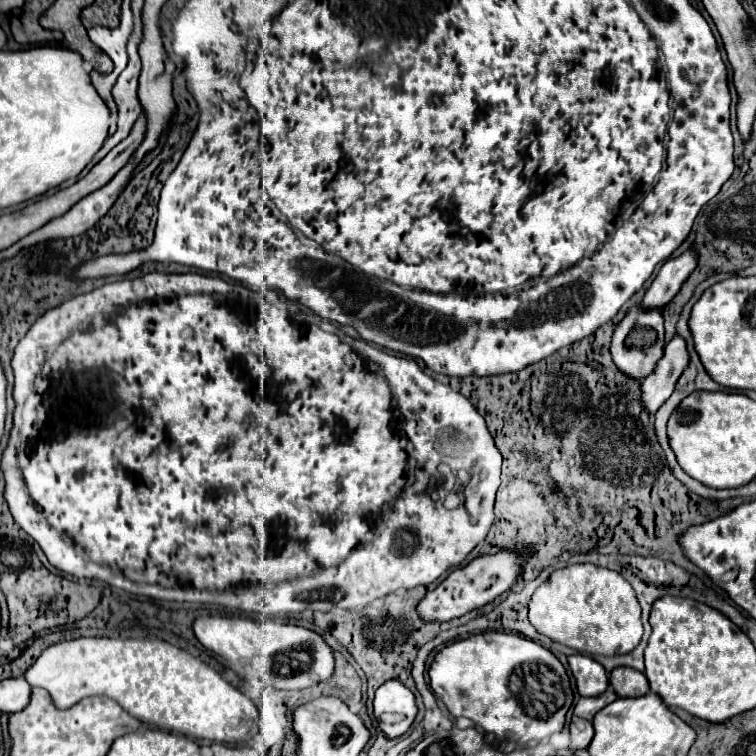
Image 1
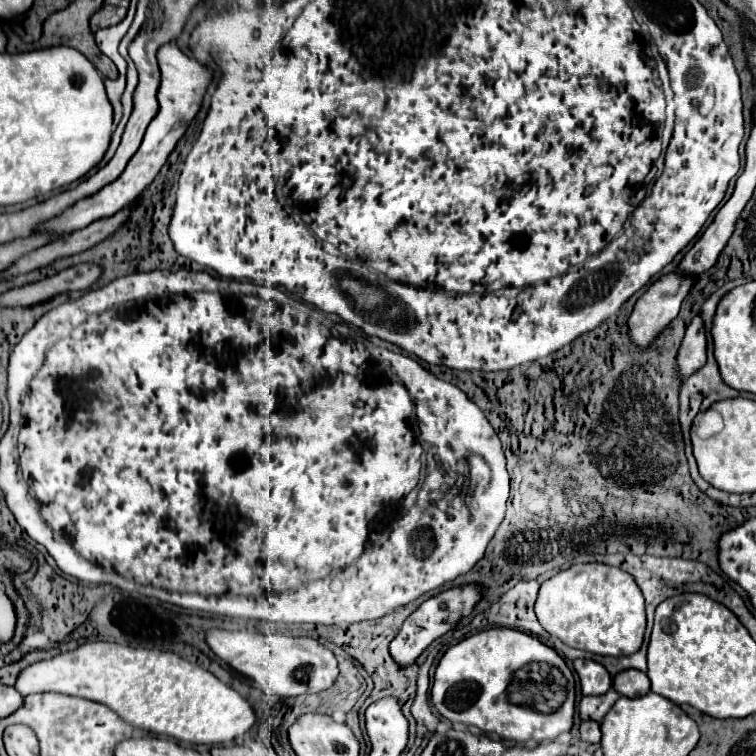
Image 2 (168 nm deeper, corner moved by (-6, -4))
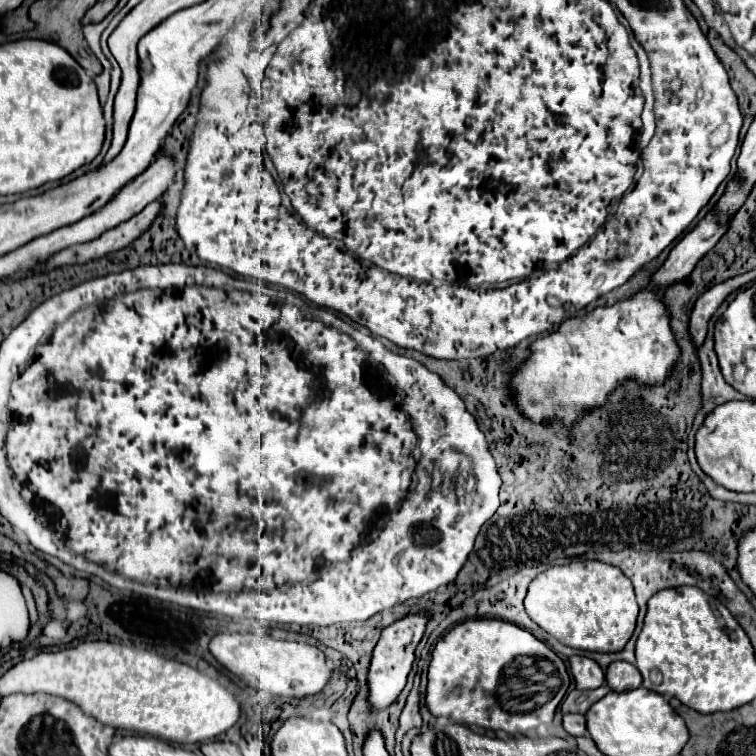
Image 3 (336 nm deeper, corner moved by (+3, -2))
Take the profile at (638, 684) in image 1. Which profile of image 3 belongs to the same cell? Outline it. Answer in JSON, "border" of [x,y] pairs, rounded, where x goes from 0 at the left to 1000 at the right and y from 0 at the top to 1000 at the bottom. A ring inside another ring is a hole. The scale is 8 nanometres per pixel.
{"border":[[[810,876],[802,884],[802,905],[815,915],[828,915],[844,910],[849,905],[849,894],[833,876]]]}

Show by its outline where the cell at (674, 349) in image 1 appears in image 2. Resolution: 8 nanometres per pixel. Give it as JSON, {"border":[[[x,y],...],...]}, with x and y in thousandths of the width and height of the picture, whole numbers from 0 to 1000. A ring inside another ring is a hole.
{"border":[[[919,418],[914,429],[909,431],[903,455],[898,460],[896,484],[901,489],[901,497],[909,500],[917,492],[922,492],[935,476],[935,444],[933,444],[933,429],[927,418]]]}

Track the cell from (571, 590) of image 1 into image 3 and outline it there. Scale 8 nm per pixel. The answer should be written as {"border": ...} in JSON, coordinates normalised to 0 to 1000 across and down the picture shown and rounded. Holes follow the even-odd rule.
{"border":[[[770,741],[730,749],[712,759],[698,778],[696,810],[717,833],[754,857],[820,862],[836,844],[844,799],[836,770],[831,770],[820,751],[791,741]]]}

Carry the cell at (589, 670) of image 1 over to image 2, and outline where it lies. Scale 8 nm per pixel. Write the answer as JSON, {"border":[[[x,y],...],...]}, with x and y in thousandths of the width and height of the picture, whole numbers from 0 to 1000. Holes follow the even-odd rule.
{"border":[[[766,870],[766,873],[758,876],[758,884],[766,892],[771,918],[792,921],[792,918],[800,918],[808,910],[808,894],[795,878],[790,878],[784,873]]]}

